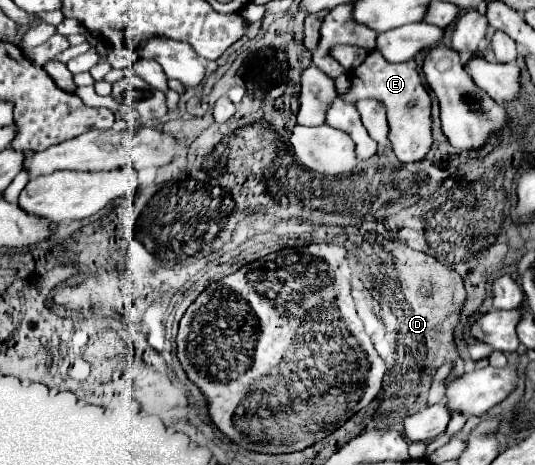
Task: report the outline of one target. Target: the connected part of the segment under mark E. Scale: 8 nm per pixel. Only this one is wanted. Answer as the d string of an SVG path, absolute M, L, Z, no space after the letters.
M371 51L365 63L351 71L351 91L343 99L349 103L357 99L377 99L385 105L389 141L401 163L421 161L427 155L431 147L431 97L417 73L415 61L389 63L379 55L379 51Z

